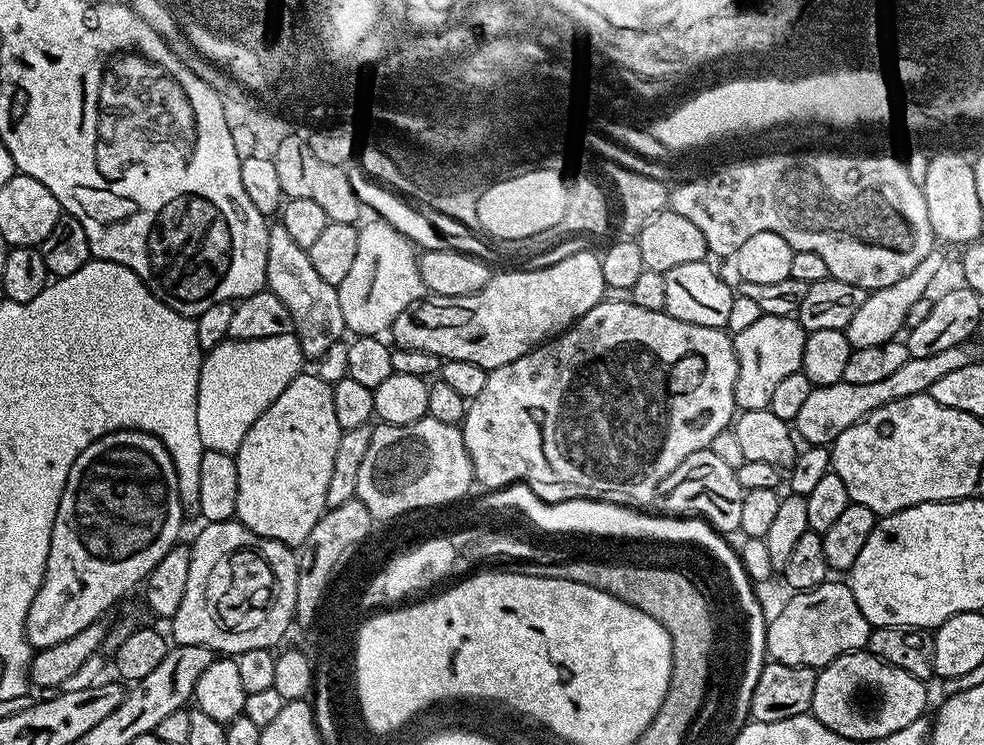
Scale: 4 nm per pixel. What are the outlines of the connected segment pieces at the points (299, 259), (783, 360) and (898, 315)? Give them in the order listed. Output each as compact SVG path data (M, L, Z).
M279 222L268 230L268 253L266 254L268 274L267 291L278 294L294 318L294 335L309 361L324 356L336 344L340 335L345 335L342 307L339 305L337 287L326 282L314 270L308 257L308 249L298 246L290 233Z
M766 315L760 316L758 322L753 322L746 330L735 333L738 378L734 386L734 398L740 412L767 408L770 397L782 383L782 378L801 371L805 335L804 328L796 318Z
M933 250L930 254L926 254L926 258L922 258L922 262L918 262L918 266L914 266L914 270L910 270L910 274L906 274L906 278L894 282L894 286L869 291L868 297L855 311L854 318L850 319L846 329L852 347L878 346L885 344L888 340L897 339L907 322L910 306L926 295L929 291L927 288L931 286L932 279L939 274L943 264L943 254L940 250Z

